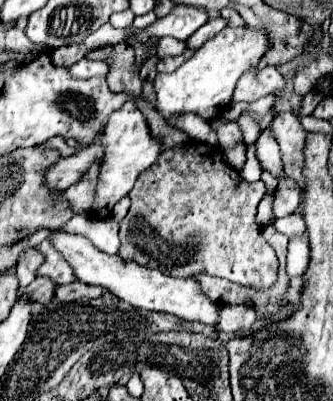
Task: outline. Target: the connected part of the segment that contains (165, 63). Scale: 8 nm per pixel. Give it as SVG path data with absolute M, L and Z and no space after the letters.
M183 52L183 54L179 54L179 56L167 56L167 58L159 58L157 60L157 70L161 70L161 72L175 72L189 56L191 56L193 52Z

